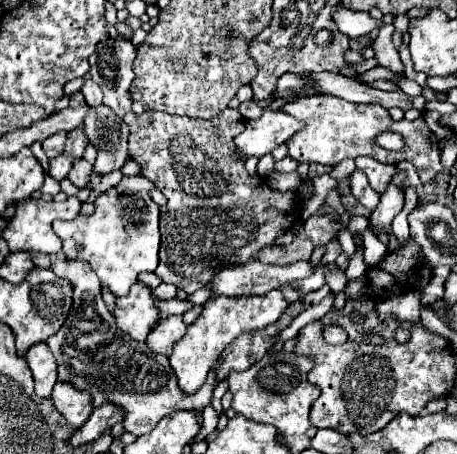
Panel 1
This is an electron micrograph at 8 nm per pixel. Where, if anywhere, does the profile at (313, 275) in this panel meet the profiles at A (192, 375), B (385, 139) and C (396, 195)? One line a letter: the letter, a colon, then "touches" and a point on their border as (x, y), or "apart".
A: touches (255, 294)
B: apart
C: apart

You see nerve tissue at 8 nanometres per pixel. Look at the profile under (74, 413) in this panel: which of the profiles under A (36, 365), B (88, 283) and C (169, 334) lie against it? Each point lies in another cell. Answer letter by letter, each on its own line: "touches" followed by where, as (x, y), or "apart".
A: touches (53, 388)
B: touches (79, 389)
C: apart

